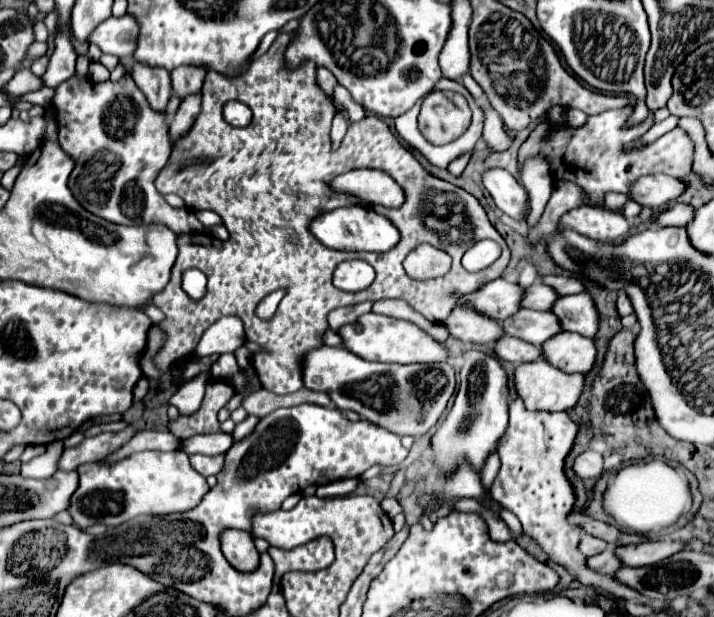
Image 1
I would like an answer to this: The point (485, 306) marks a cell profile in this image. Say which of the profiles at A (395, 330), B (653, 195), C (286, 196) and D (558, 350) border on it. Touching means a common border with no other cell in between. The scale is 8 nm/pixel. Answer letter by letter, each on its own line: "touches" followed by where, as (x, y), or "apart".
A: apart
B: apart
C: touches (478, 288)
D: apart

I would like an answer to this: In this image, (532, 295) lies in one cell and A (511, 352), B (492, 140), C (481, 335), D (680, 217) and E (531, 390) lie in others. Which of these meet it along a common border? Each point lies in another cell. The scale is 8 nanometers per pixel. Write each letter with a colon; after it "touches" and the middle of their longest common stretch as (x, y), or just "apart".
A: apart
B: apart
C: apart
D: apart
E: apart

